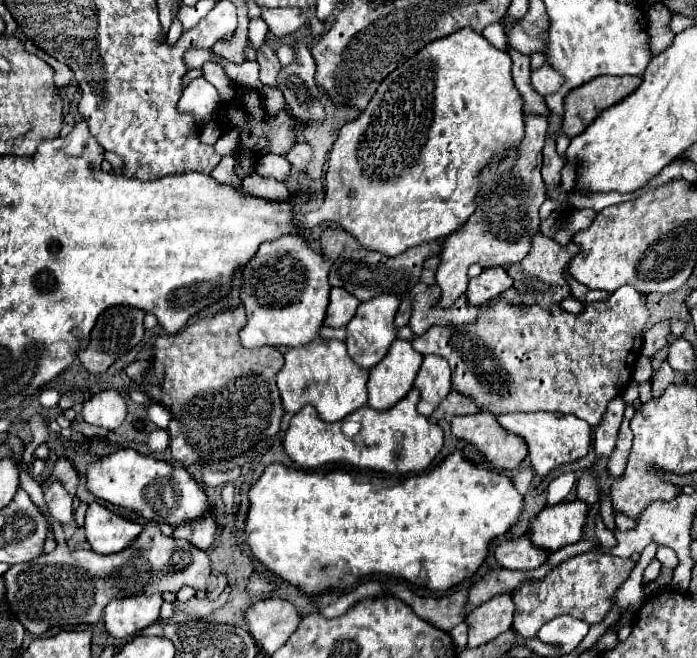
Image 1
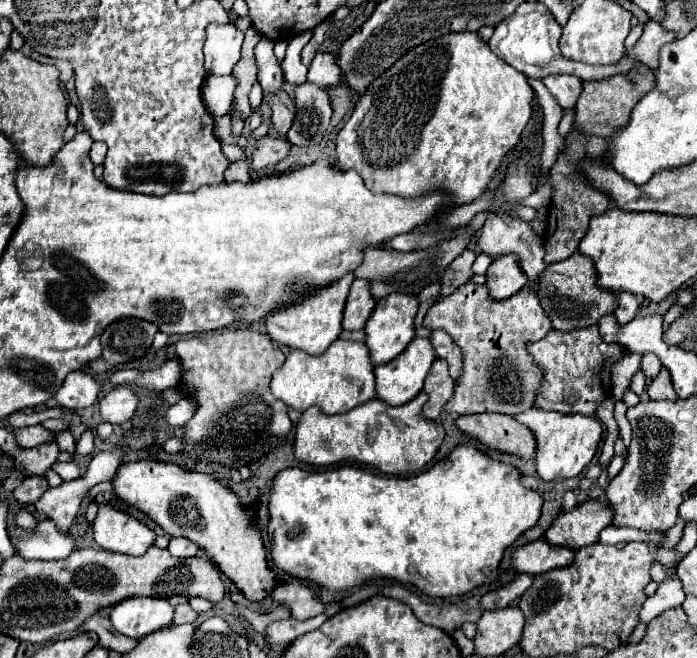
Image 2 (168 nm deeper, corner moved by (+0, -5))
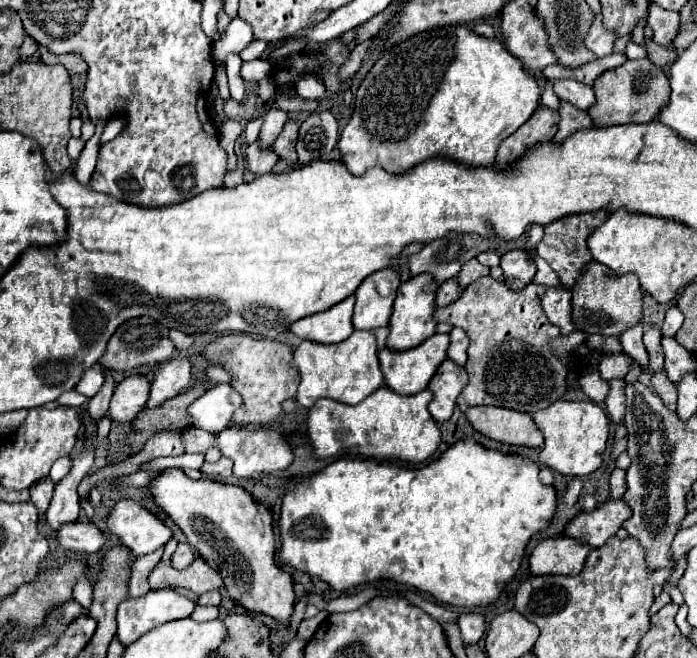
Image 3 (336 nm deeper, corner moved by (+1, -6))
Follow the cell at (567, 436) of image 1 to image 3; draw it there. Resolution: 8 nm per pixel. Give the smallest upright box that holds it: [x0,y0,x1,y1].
[532,400,608,476]

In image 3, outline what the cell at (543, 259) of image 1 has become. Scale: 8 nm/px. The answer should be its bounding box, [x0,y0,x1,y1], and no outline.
[572,262,642,336]

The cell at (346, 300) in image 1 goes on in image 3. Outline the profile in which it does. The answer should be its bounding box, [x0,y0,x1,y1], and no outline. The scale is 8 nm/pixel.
[352,268,400,330]

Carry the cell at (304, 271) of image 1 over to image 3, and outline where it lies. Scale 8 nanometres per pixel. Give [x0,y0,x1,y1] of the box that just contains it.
[288,296,354,344]

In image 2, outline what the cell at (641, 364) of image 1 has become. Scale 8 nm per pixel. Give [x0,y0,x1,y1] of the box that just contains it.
[641,353,663,379]

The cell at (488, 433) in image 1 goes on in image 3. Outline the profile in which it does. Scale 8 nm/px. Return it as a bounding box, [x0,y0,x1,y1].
[466,406,542,448]

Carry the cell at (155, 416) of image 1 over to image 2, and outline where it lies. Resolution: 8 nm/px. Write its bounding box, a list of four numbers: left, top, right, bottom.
[165,397,197,427]

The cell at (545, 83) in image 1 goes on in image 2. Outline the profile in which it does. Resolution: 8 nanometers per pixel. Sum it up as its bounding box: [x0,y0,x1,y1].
[543,75,583,109]

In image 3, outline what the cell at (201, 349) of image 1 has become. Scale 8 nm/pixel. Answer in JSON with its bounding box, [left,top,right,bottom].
[202,334,296,426]

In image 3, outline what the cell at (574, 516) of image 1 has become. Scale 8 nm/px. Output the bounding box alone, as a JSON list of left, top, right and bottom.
[564,500,632,548]

